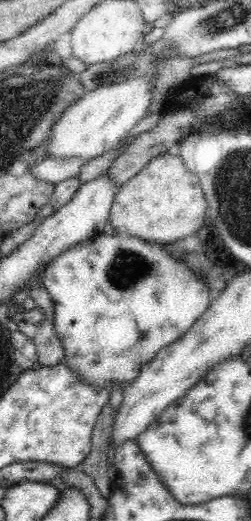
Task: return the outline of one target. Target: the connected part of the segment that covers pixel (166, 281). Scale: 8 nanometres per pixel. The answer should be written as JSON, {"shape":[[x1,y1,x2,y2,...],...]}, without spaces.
{"shape":[[100,233,90,240,79,243,72,249,59,255,56,259,52,260,42,271,42,276,38,284,42,284,44,291,48,292,50,302,52,302,52,328,54,334,60,338,62,348,64,348,63,361,66,362,73,373,81,378,81,381,91,385,91,387,99,387,99,389,109,389,113,391,115,385,122,390,126,391,136,377,140,377,142,369,149,366,150,362,154,361,156,354,165,347,172,345,177,339,180,339,192,326,193,323,207,310,210,305,210,284,204,274,193,272,186,263,166,250,163,245,156,245,144,241,138,237,128,236,121,238,120,236,104,235]]}

